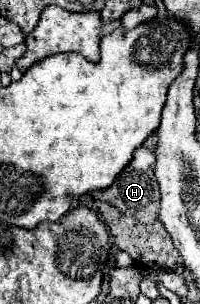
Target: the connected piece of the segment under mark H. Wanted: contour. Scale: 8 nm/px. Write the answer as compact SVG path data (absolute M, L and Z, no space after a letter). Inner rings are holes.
M139 146L133 152L133 160L117 176L113 186L109 186L107 190L93 192L93 198L105 200L105 202L117 206L117 210L121 210L125 216L133 216L133 218L137 218L143 224L153 224L157 220L157 210L161 208L159 206L161 196L157 194L157 178L153 174L153 162L155 162L155 154L147 146Z

